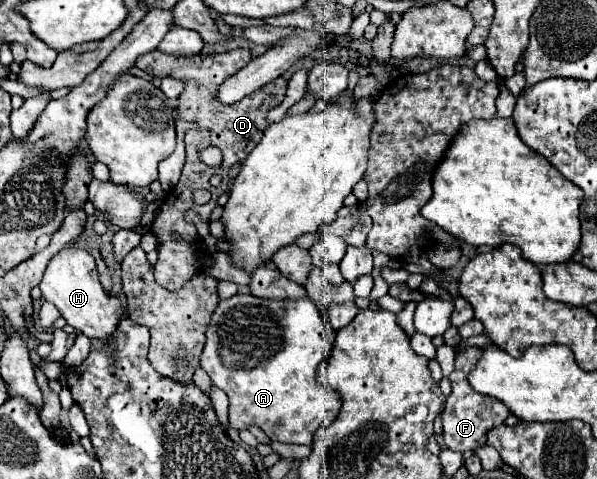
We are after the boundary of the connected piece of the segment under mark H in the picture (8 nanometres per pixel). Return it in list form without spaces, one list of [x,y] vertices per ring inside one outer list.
[[[77,247],[61,249],[49,261],[49,267],[47,267],[39,287],[41,287],[43,297],[61,311],[67,325],[71,325],[75,331],[83,333],[89,339],[103,341],[103,345],[107,345],[107,347],[113,345],[117,325],[123,319],[123,305],[121,305],[119,297],[107,293],[101,287],[97,269],[95,269],[95,261],[87,251],[77,249]]]

